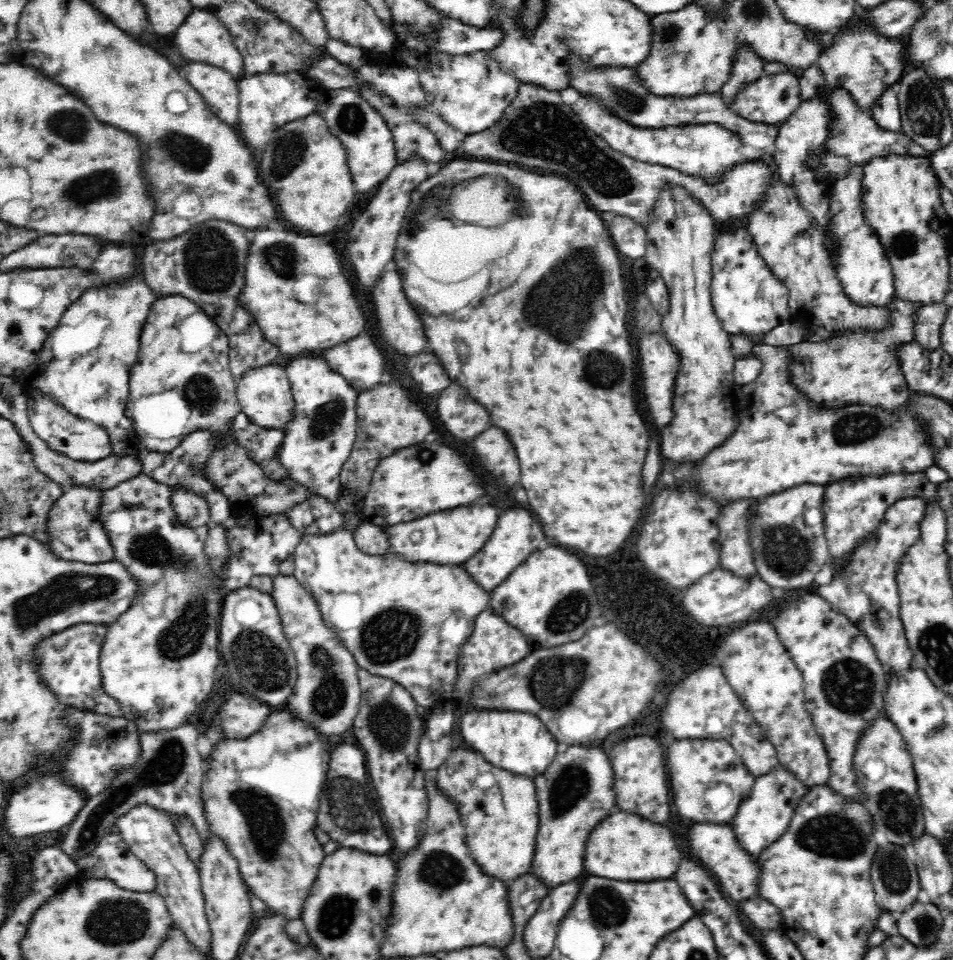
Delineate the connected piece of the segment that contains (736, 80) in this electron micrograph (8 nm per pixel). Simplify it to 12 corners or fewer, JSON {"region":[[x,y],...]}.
{"region":[[740,48],[730,78],[721,88],[727,104],[762,77],[763,63],[749,48]]}

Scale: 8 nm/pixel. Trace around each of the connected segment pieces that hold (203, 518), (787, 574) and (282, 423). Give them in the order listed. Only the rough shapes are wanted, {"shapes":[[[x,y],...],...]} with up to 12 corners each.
{"shapes":[[[174,491],[172,506],[182,523],[205,530],[204,498]],[[827,486],[760,500],[756,572],[772,587],[814,581],[831,556]],[[283,364],[237,380],[252,423],[286,431],[296,401]]]}

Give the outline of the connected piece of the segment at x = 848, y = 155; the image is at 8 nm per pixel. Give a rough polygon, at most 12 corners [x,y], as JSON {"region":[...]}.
{"region":[[834,90],[834,122],[822,158],[808,163],[845,177],[874,155],[926,156],[904,131],[880,127]]}

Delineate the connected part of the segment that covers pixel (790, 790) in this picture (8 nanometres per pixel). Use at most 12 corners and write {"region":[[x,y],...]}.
{"region":[[779,762],[732,822],[760,854],[788,831],[809,786]]}

